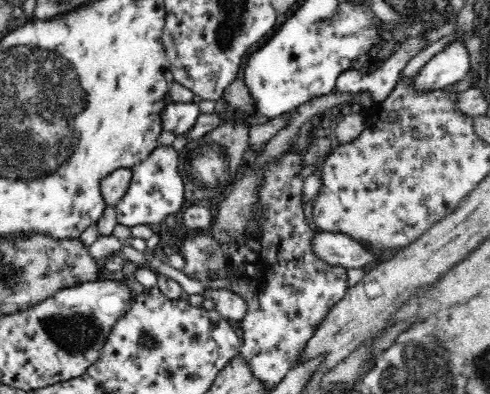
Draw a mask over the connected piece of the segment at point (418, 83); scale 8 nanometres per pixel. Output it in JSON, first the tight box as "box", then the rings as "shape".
{"box":[411,40,471,93],"shape":[[[459,40],[434,55],[411,77],[415,93],[443,89],[446,85],[462,81],[471,69],[469,53]]]}

